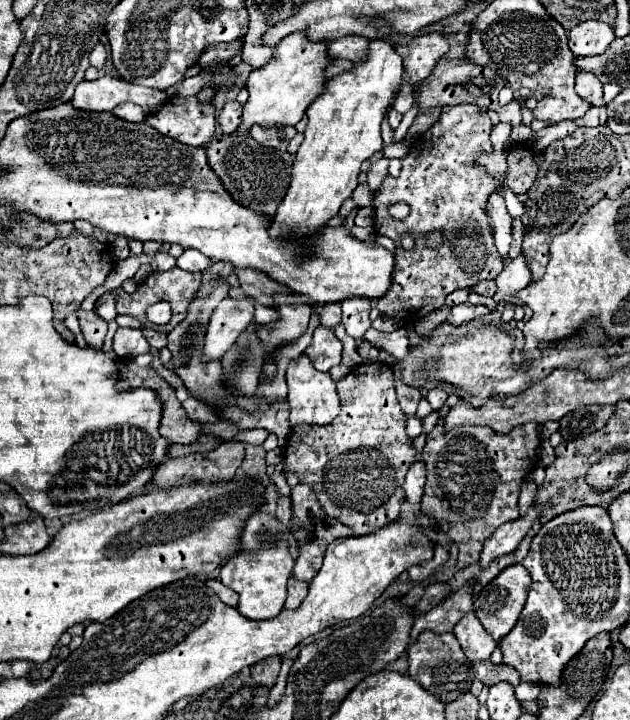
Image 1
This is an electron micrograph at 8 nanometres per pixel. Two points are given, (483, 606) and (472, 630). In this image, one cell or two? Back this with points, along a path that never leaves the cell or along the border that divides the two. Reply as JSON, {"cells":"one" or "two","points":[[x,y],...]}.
{"cells":"two","points":[[473,610],[476,617],[480,620],[482,627],[498,643]]}

